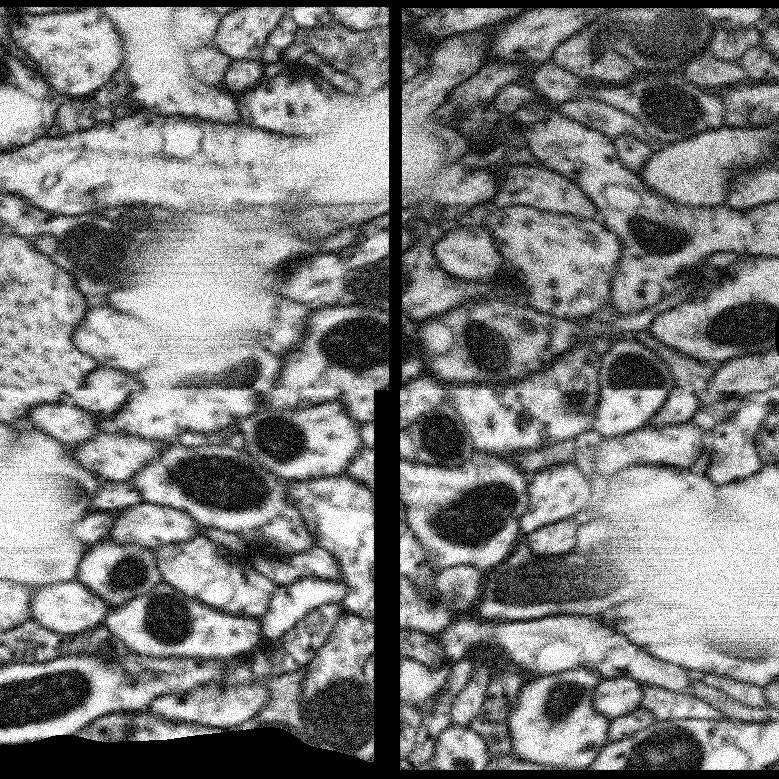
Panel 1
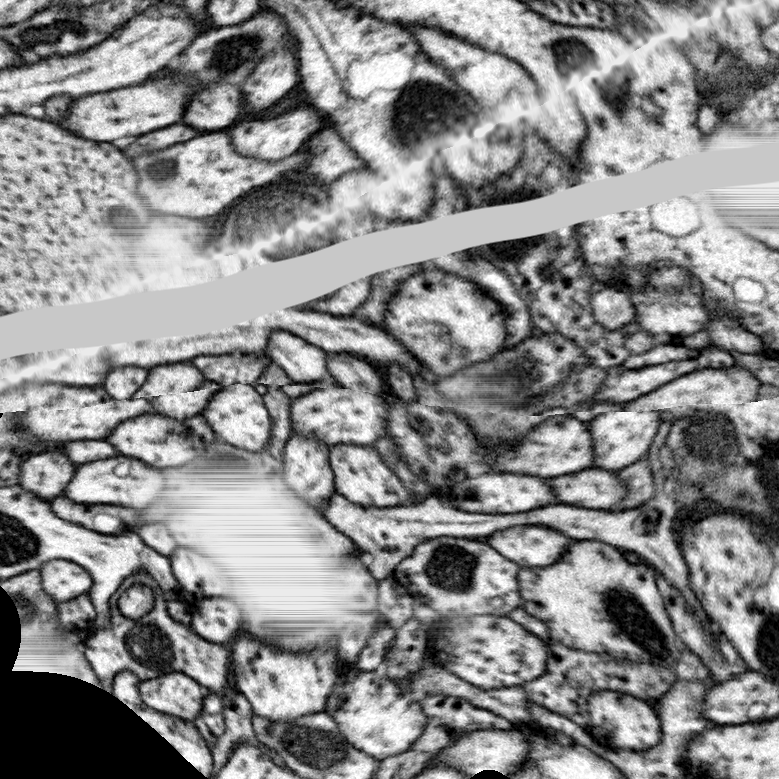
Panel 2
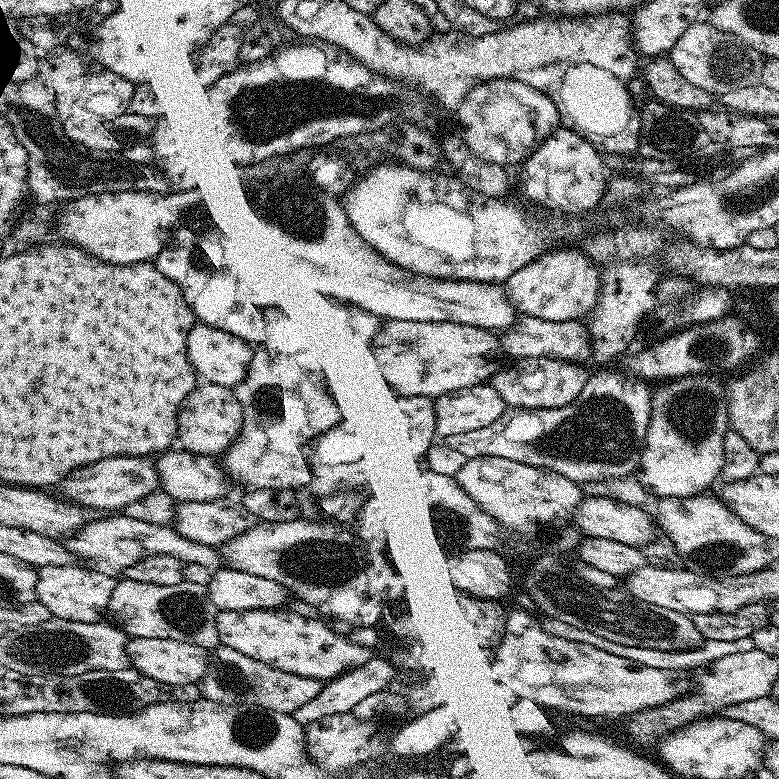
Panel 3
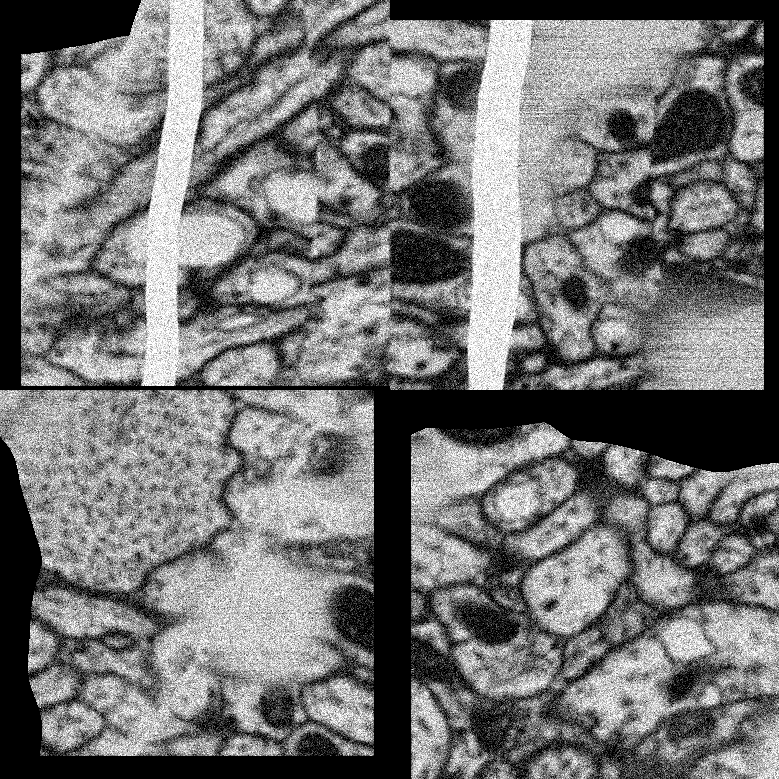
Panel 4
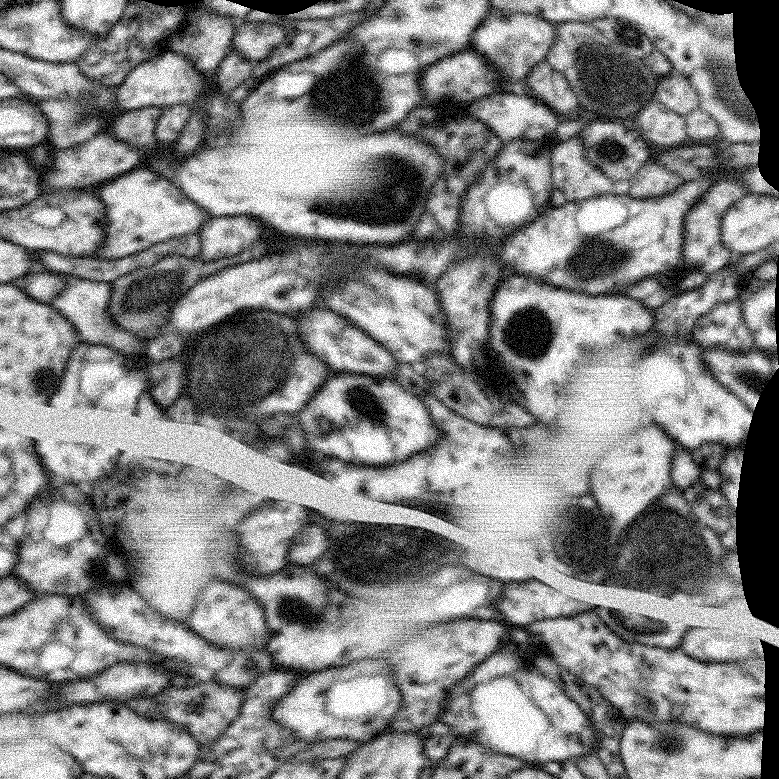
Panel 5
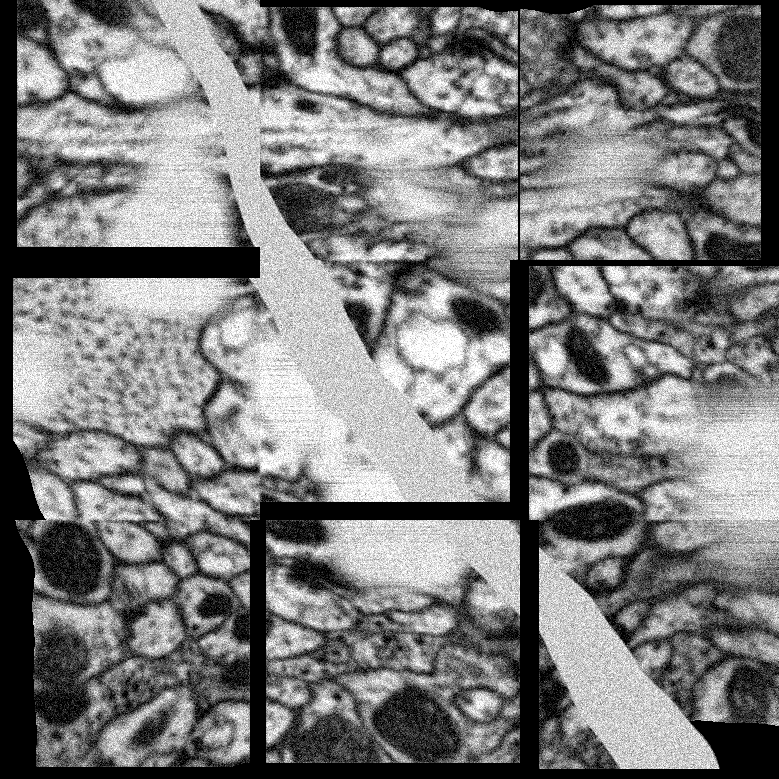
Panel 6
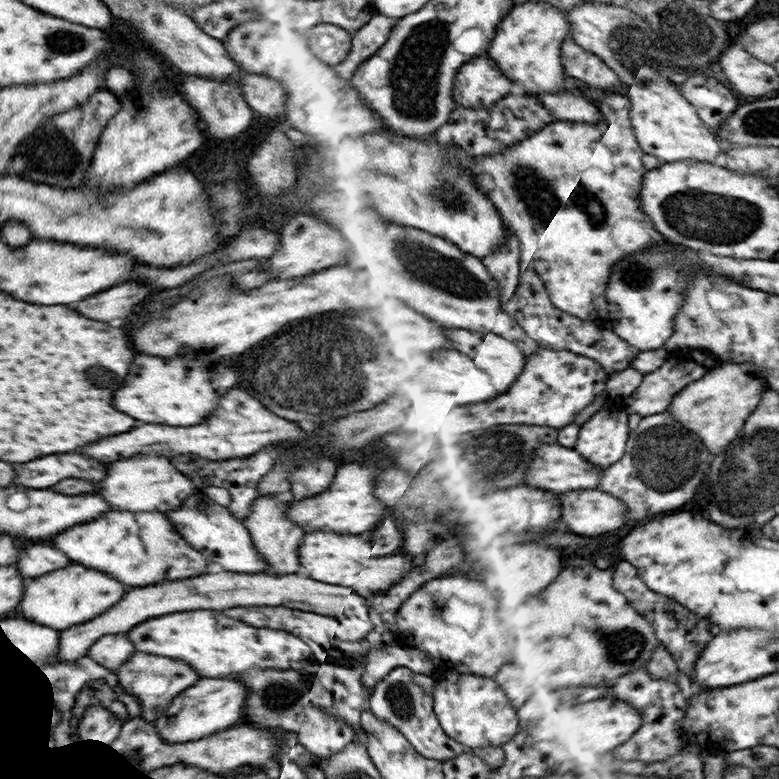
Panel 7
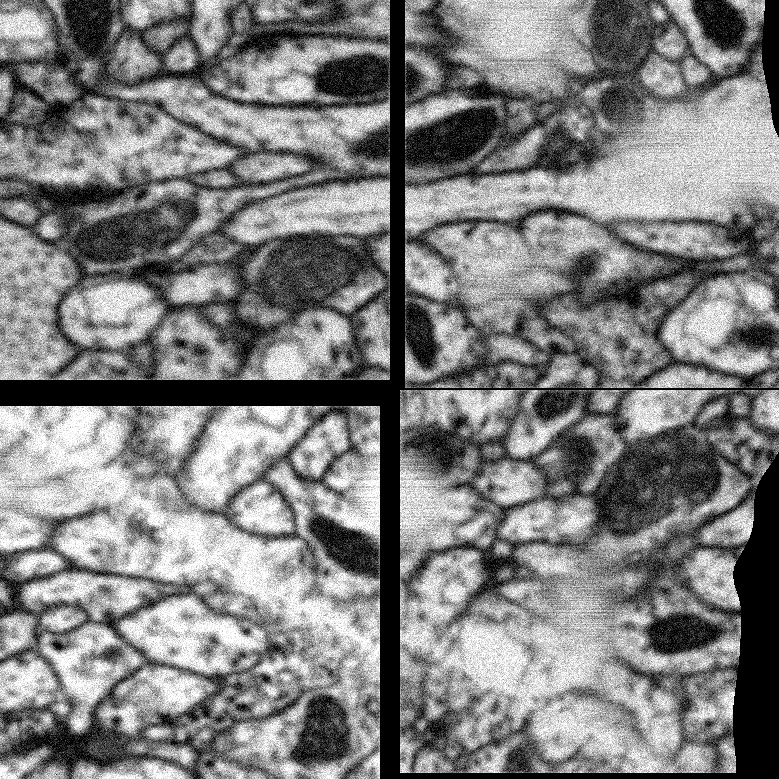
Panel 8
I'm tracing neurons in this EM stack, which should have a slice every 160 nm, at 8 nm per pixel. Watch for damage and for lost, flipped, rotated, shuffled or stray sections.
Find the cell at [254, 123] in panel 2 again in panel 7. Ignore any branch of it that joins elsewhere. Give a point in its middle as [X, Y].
[310, 245]

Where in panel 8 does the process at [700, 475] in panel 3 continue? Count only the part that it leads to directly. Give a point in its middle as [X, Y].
[555, 402]

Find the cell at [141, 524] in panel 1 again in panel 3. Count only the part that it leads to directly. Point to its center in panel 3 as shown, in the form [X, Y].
[233, 591]

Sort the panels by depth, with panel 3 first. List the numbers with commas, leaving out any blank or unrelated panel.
3, 4, 1, 6, 8, 5, 7, 2

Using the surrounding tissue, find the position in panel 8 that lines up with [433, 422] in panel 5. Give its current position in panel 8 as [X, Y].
[459, 336]

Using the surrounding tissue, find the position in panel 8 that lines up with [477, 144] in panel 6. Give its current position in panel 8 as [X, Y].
[263, 141]

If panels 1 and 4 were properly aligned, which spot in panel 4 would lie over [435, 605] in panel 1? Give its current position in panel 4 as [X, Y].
[595, 346]

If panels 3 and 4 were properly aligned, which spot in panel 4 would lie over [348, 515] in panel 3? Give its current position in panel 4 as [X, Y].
[535, 253]

